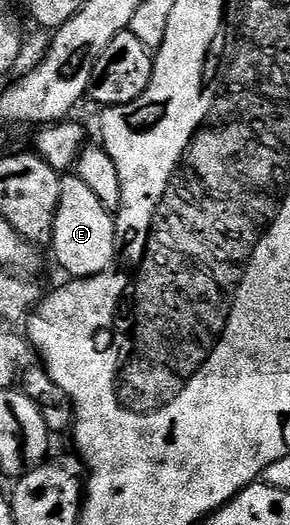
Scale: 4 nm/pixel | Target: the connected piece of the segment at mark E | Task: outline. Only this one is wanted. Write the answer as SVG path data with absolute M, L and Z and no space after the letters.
M75 173L61 178L56 216L52 222L50 251L56 254L56 263L72 279L88 279L102 273L116 259L116 221L94 197L94 192Z

